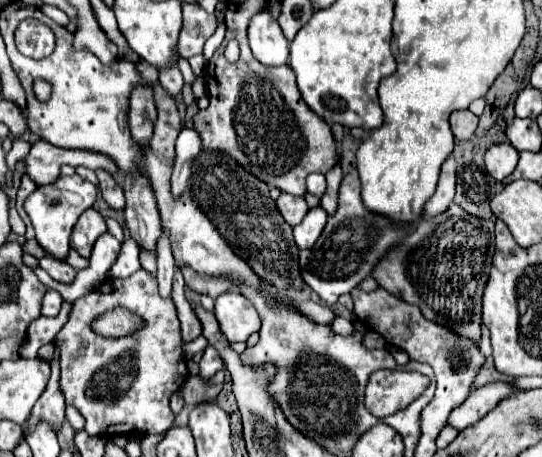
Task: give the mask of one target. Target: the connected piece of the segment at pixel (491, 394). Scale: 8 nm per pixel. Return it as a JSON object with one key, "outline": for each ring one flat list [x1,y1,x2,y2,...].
{"outline":[[493,382,493,384,485,384,477,390,471,392,471,396,457,406,451,414,447,424,457,428,457,430,465,430,467,426,479,422,485,414,489,414,503,398,511,396,513,392,517,392,519,388,511,386,509,382]]}

